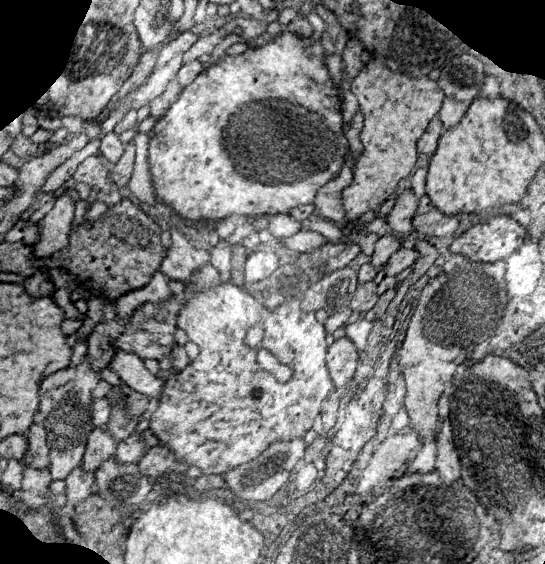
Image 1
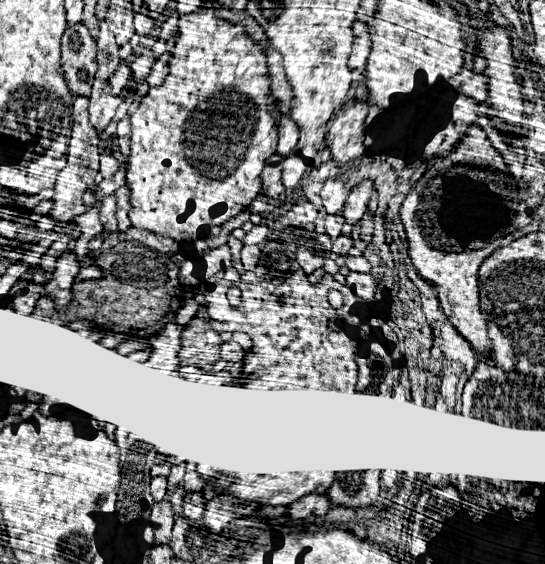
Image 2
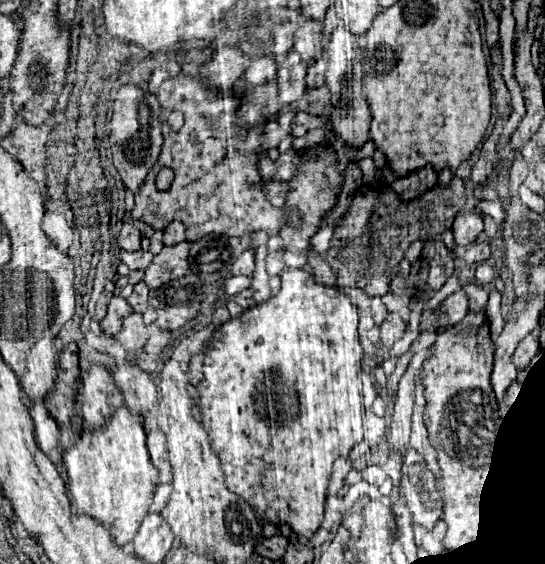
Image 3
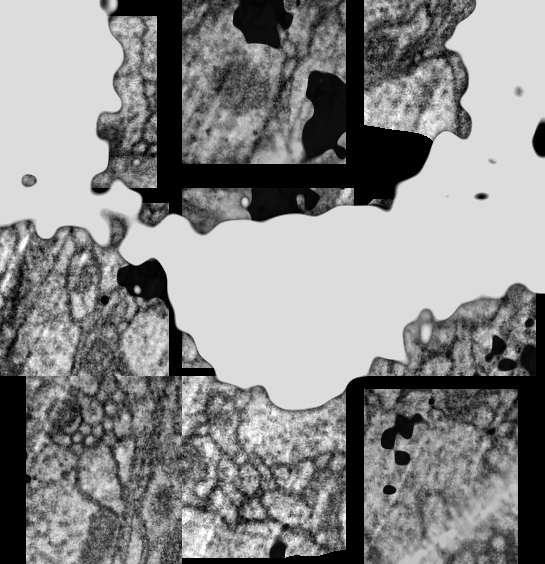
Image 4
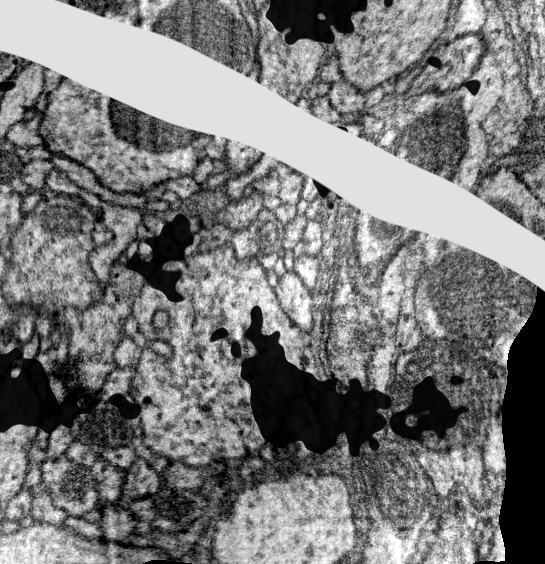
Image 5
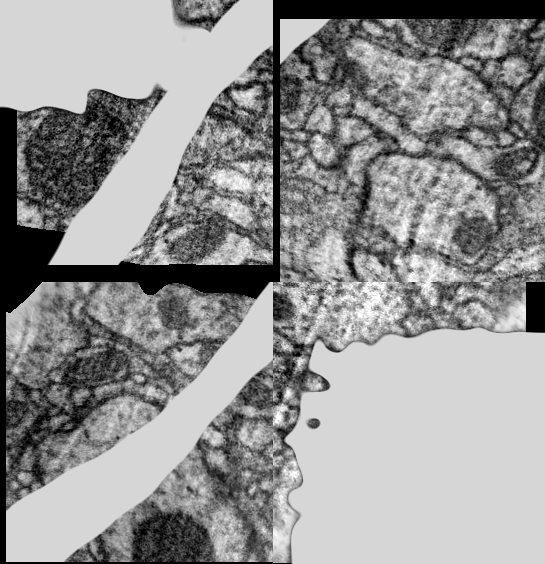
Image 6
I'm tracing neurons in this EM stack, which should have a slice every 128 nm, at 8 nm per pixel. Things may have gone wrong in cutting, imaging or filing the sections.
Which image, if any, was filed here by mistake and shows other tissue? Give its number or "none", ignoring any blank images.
none

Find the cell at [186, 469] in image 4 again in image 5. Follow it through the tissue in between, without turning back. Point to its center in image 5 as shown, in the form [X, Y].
[80, 453]

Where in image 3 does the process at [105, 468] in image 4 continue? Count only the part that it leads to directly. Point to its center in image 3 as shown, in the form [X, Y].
[128, 239]

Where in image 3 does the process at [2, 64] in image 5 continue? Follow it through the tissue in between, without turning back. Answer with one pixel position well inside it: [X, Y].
[425, 502]

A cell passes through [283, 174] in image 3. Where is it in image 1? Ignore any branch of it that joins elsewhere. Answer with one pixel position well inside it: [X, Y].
[180, 361]

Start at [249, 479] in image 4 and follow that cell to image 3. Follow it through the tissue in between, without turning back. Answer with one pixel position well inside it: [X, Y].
[261, 71]

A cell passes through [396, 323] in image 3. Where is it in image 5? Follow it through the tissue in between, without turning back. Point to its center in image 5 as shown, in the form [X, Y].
[34, 172]

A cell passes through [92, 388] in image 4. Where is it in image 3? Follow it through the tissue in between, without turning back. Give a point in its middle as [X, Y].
[133, 335]

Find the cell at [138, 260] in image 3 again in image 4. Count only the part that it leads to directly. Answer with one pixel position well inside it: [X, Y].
[123, 451]

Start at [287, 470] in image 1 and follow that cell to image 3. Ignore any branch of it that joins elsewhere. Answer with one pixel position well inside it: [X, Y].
[134, 139]

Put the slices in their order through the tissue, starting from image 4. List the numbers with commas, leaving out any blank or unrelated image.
4, 6, 5, 1, 2, 3

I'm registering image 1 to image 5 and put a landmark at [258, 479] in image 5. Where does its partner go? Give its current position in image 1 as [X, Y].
[199, 499]

